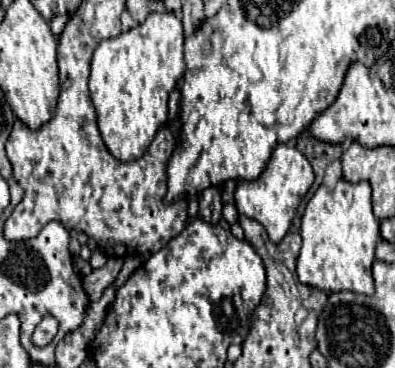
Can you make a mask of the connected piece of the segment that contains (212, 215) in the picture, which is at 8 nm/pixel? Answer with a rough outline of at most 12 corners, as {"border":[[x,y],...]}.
{"border":[[216,186],[200,196],[200,216],[206,222],[222,218],[222,198]]}

